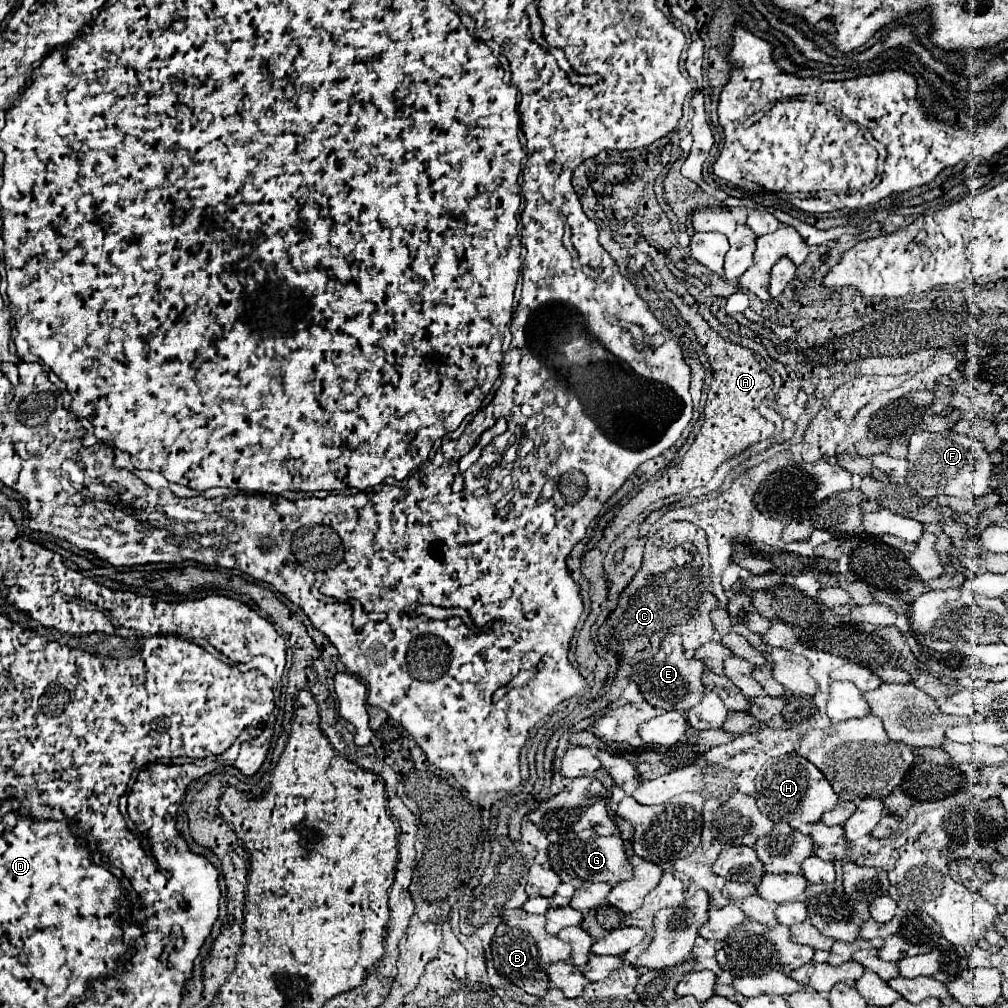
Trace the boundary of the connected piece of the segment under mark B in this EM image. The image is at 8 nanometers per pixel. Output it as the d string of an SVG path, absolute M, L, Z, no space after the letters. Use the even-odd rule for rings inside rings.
M509 909L501 915L501 923L497 925L497 931L491 939L493 965L497 973L535 997L543 997L549 987L549 979L543 975L543 965L565 961L571 955L569 943L545 931L545 921L545 915L529 915L523 909Z

